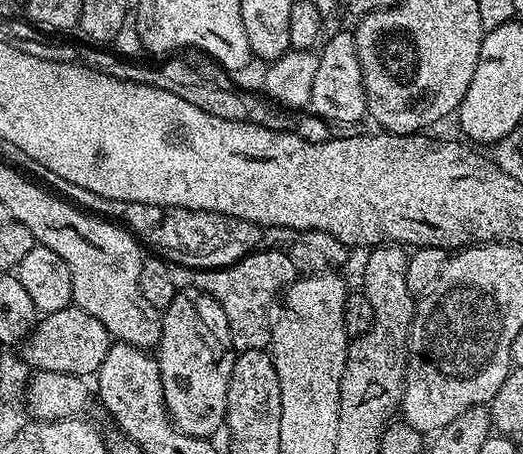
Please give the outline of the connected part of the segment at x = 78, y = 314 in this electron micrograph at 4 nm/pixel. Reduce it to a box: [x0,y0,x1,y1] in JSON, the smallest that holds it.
[20,303,112,379]

